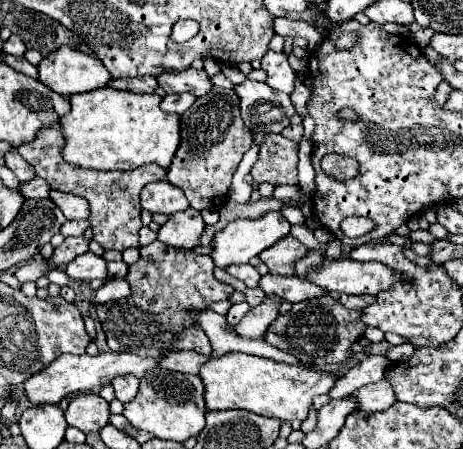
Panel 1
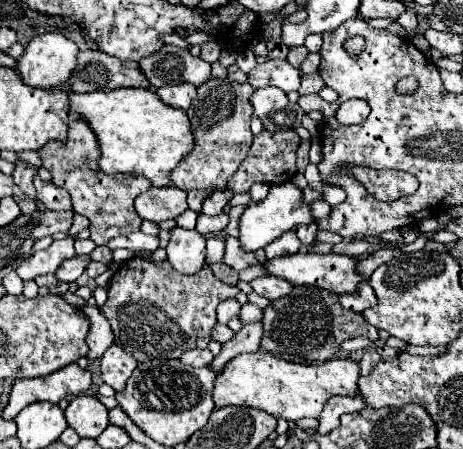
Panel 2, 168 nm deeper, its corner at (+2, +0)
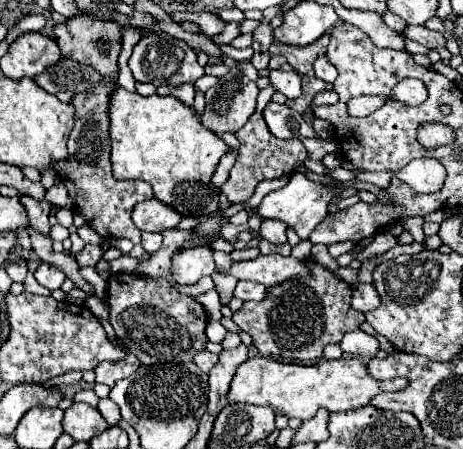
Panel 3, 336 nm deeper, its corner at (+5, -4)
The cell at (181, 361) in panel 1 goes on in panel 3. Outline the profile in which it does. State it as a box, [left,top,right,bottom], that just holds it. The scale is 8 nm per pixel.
[193,350,217,372]

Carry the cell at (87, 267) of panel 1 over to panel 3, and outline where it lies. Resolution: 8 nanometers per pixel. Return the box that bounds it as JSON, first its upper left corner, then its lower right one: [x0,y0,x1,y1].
[35,264,65,290]

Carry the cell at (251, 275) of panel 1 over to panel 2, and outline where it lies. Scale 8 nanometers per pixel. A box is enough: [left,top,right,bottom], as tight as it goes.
[224,238,256,270]

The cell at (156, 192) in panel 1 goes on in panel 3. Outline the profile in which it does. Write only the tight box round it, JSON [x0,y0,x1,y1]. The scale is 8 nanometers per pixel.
[133,198,183,232]

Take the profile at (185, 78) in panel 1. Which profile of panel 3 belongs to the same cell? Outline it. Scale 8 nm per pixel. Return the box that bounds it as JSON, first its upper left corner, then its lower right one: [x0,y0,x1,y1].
[129,34,205,86]

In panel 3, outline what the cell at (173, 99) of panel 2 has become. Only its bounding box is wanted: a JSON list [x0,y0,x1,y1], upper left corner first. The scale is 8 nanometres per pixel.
[157,84,195,106]

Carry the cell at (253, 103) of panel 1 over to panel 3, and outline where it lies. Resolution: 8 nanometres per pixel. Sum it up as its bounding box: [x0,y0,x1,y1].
[263,102,319,138]

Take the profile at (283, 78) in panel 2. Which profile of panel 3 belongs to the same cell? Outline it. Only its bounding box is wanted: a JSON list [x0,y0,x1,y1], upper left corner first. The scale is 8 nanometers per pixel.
[269,70,301,98]

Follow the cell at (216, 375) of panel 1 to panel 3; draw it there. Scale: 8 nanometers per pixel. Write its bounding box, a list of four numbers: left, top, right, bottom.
[227,356,407,420]

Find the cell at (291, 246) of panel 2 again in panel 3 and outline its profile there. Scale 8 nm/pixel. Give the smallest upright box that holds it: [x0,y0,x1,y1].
[261,222,287,244]

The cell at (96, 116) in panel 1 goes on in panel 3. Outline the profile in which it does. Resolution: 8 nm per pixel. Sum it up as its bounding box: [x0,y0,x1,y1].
[109,86,229,216]

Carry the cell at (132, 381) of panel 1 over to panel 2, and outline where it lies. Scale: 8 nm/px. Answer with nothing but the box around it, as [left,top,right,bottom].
[101,346,136,390]

